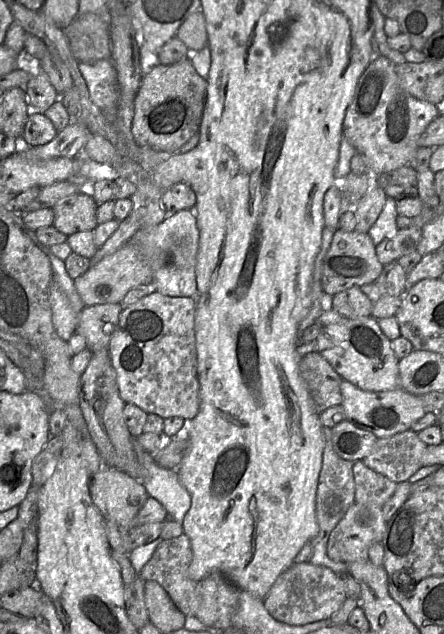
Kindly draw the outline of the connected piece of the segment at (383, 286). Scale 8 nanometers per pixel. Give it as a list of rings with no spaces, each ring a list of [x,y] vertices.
[[[393,261],[384,266],[381,275],[373,282],[370,289],[367,289],[367,286],[362,286],[361,289],[373,302],[386,295],[402,297],[407,275],[402,266]]]

